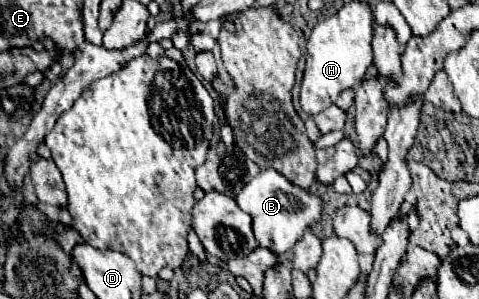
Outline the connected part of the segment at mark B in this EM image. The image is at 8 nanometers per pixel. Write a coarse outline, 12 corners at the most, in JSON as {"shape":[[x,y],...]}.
{"shape":[[273,168],[235,200],[259,246],[289,252],[321,214]]}

